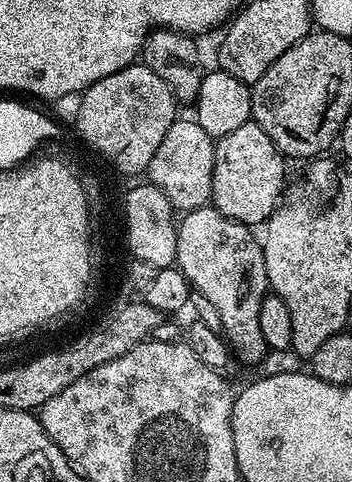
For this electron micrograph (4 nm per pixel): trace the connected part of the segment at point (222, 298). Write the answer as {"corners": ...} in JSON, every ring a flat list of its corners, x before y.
{"corners":[[212,205,197,207,194,211,185,212,177,220,178,236,176,237,176,266,184,273,193,290,204,293,208,301,220,313,220,325,224,338,232,352,233,358,242,363,258,363,265,355,268,348,264,341,264,333,260,333,260,301,268,293,266,270,264,269,264,253,259,236,253,235,251,228,245,223,237,223,224,213,220,213]]}

